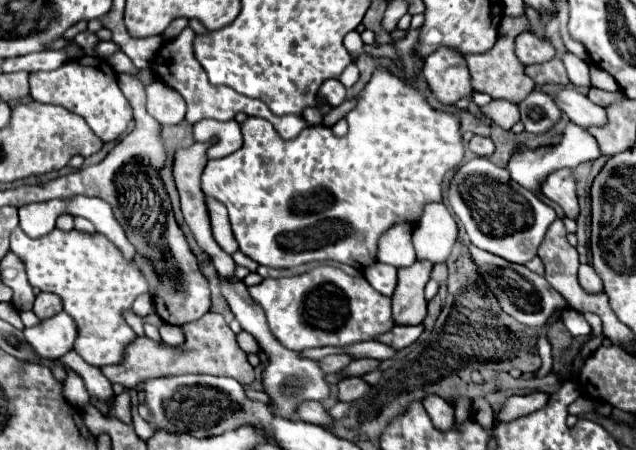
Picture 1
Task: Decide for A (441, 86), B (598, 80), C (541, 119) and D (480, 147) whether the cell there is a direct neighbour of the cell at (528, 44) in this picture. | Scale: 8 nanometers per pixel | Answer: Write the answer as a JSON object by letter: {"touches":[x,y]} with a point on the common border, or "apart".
{"A":"apart","B":"apart","C":"apart","D":"apart"}

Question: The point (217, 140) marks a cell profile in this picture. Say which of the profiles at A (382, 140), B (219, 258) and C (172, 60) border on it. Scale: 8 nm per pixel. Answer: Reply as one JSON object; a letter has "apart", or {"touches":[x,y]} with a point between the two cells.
{"A":{"touches":[234,151]},"B":{"touches":[206,148]},"C":{"touches":[213,119]}}

